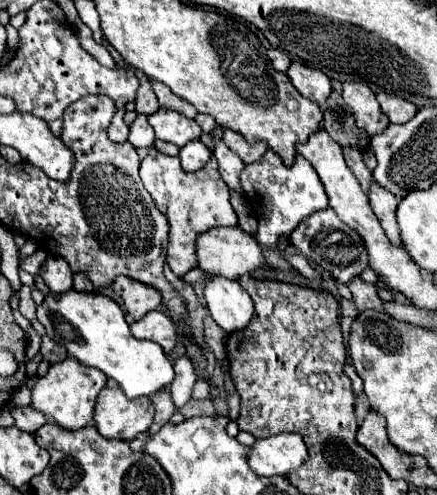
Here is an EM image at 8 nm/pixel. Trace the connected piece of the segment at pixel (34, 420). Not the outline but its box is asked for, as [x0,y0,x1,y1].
[11,407,47,433]

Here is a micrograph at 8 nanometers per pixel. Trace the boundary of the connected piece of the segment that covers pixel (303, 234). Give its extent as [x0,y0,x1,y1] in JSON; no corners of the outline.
[291,209,367,283]

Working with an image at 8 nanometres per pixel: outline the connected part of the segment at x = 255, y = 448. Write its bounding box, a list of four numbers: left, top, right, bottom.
[247,433,307,477]

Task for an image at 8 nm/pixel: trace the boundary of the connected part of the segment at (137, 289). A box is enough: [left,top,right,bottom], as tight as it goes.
[111,275,161,321]

